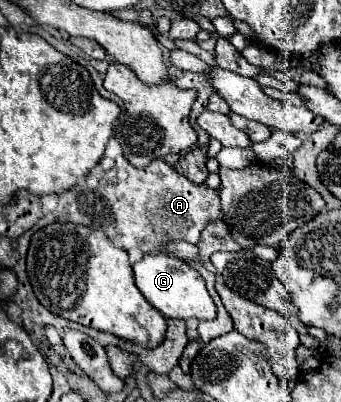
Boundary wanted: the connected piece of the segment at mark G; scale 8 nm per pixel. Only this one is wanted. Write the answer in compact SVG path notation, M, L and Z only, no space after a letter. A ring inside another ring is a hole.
M158 252L158 254L146 254L132 268L138 290L164 318L212 320L216 316L216 304L206 290L204 278L194 268L190 268L184 260Z

